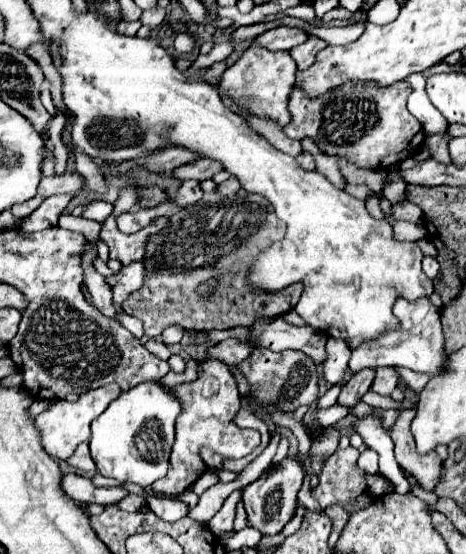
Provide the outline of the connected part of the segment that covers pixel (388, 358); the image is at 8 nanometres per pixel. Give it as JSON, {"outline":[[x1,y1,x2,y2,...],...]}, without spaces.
{"outline":[[397,299,395,307,395,317,399,317,401,327,395,331,389,331,377,339,373,339,371,343,363,343,363,347,355,349,349,361,349,369,351,373,359,373,365,367,377,369,377,367,387,367,387,365,397,365,397,367,407,367,415,373,427,373,429,377,441,375,443,371,447,371,447,363,449,363,449,353,445,349,445,333,439,321,439,311,437,307,427,299,419,299,415,303,409,303,405,299]]}

